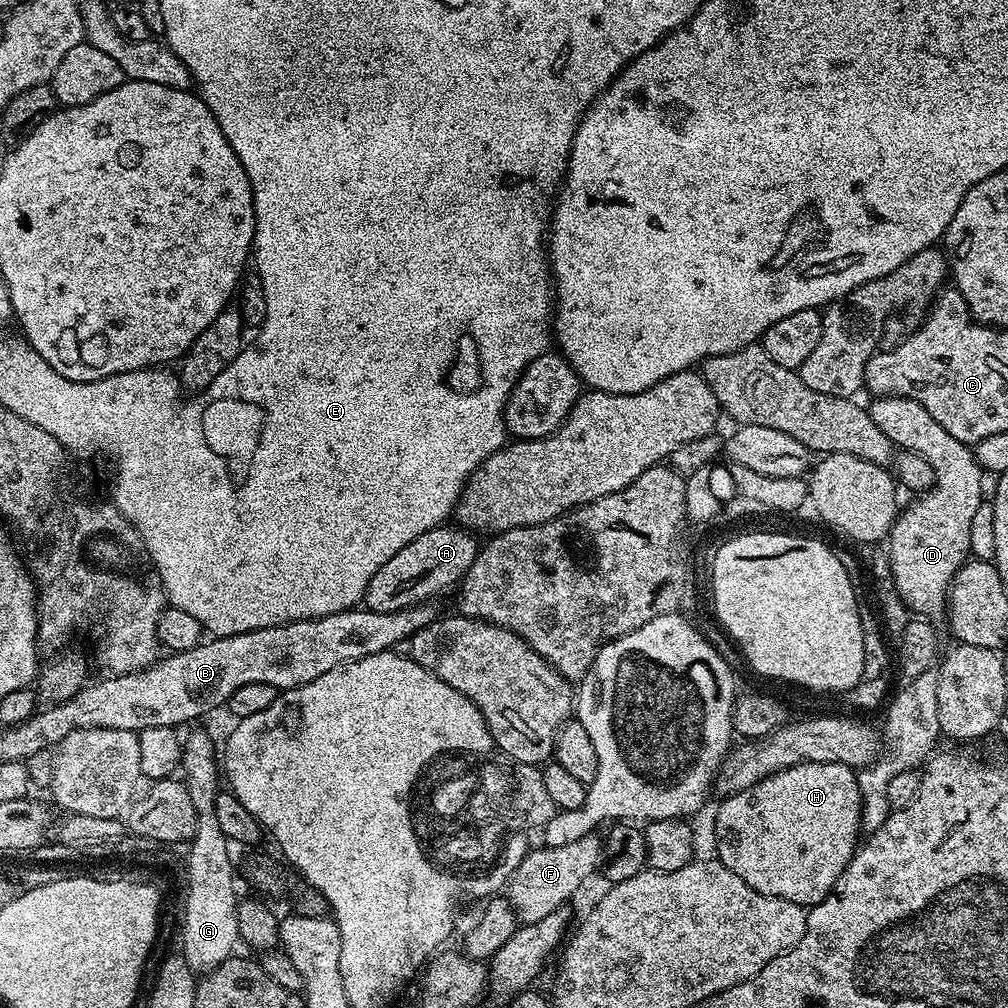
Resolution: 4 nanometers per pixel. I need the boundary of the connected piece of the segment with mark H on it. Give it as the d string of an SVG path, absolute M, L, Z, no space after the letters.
M794 764L762 778L746 790L725 795L721 800L724 801L716 812L715 855L720 863L734 870L734 874L738 874L746 886L758 890L758 894L763 896L782 898L805 906L822 902L831 894L842 870L846 870L862 836L862 798L858 778L856 772L844 764Z

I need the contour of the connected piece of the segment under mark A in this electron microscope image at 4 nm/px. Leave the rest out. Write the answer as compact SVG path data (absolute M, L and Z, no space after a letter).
M441 526L426 530L426 534L418 534L414 542L402 546L374 578L364 591L363 607L372 612L393 612L409 608L415 604L431 601L432 596L444 592L448 587L459 585L464 575L470 570L478 551L477 537L467 528L459 526Z

